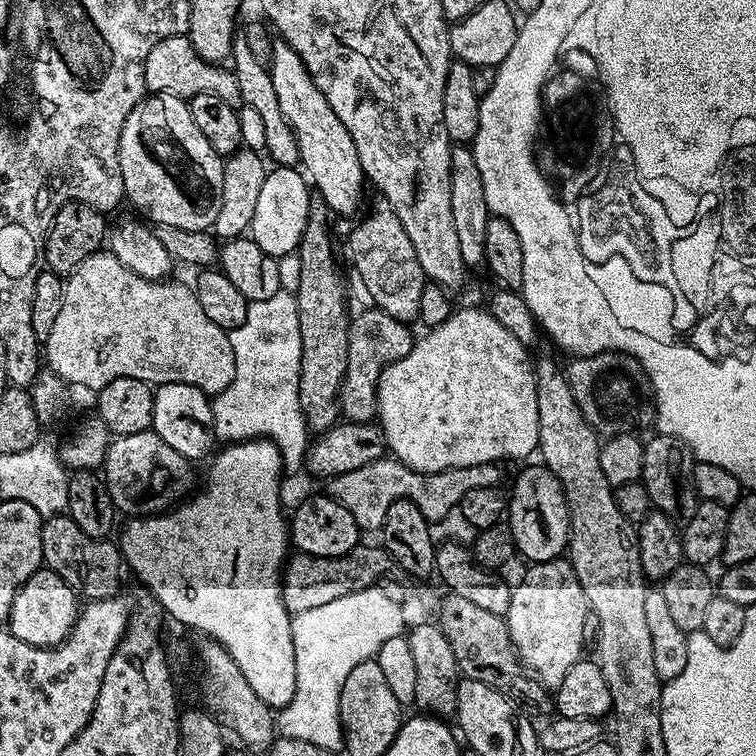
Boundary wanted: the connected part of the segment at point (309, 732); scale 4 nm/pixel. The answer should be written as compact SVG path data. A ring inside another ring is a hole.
M380 586L358 590L358 594L346 594L346 598L338 598L326 606L318 606L314 610L295 613L292 621L294 634L294 650L296 651L296 694L285 708L279 709L278 728L289 740L310 742L319 748L335 753L345 747L344 730L340 720L340 702L343 683L347 675L359 663L373 659L390 638L404 636L405 609L398 602L388 598Z

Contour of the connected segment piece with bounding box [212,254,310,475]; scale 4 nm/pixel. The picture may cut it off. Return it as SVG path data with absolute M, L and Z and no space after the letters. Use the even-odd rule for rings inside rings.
M293 254L279 257L280 287L273 297L249 301L246 322L229 331L231 350L234 351L235 374L226 390L217 393L212 400L215 420L215 436L222 444L240 443L244 440L268 439L279 448L282 470L285 475L303 471L307 448L310 443L310 429L301 408L301 327L298 326L298 310L295 295L300 273L300 257Z

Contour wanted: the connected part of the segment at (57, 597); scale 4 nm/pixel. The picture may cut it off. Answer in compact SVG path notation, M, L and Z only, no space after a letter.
M41 566L34 574L30 574L30 578L26 578L26 582L20 587L18 594L14 594L14 602L10 606L10 614L6 625L7 631L12 632L14 638L22 638L22 642L26 642L30 646L55 648L57 644L68 639L68 635L76 626L78 615L76 600L78 601L78 594L62 577L54 574L47 566Z

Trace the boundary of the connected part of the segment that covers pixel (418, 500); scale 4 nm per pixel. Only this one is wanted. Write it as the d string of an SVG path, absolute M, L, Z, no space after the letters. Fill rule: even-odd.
M385 458L370 462L370 466L361 466L359 470L350 470L350 474L334 476L327 481L327 495L333 496L358 522L361 530L368 528L383 529L388 519L390 506L399 500L410 499L420 508L420 513L430 522L439 522L459 505L460 499L469 490L478 490L478 486L497 487L501 482L499 467L496 464L479 464L465 468L451 468L445 472L415 472L405 466L401 460Z

